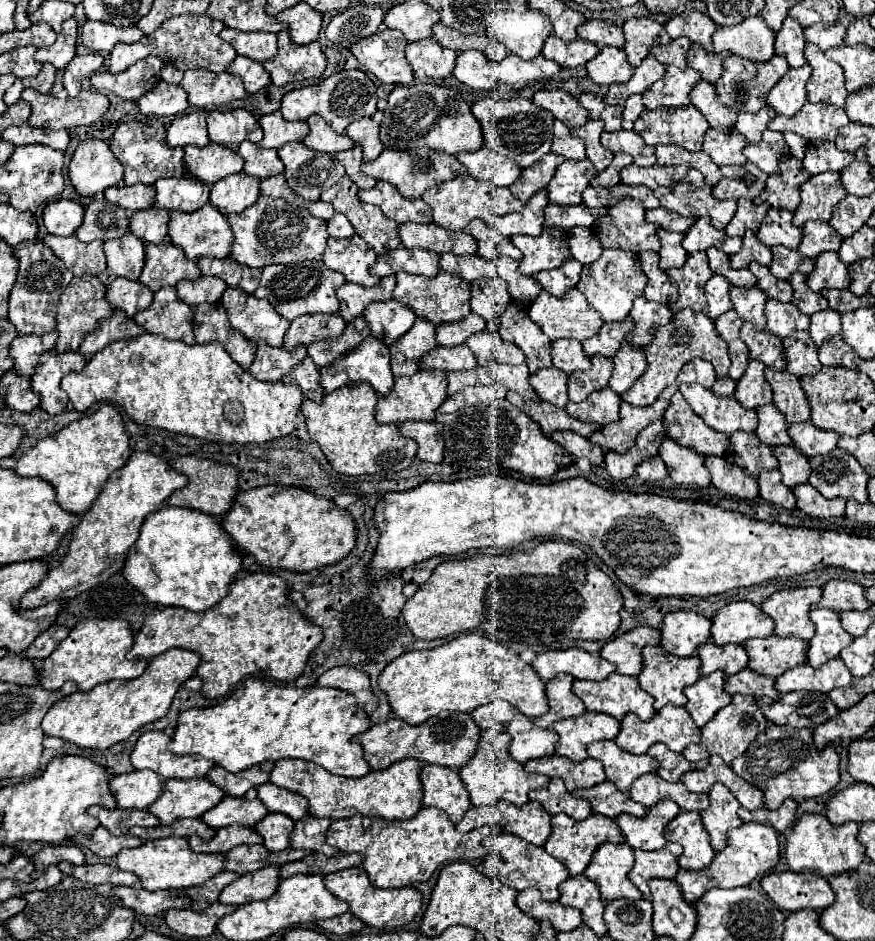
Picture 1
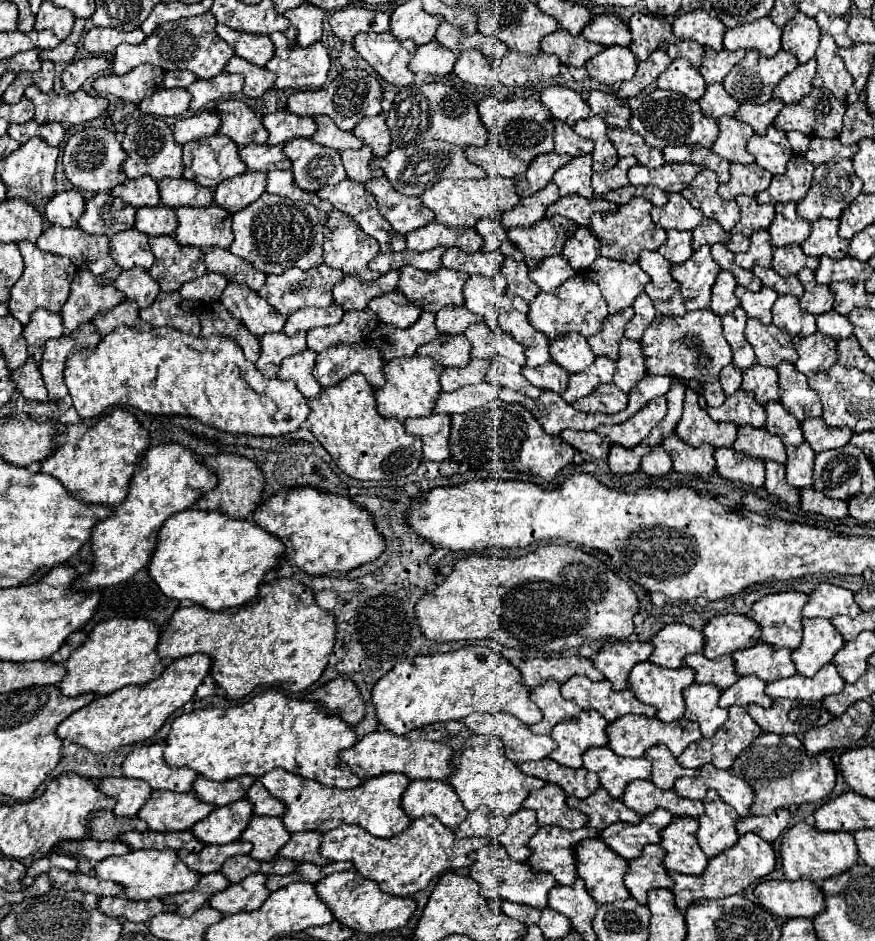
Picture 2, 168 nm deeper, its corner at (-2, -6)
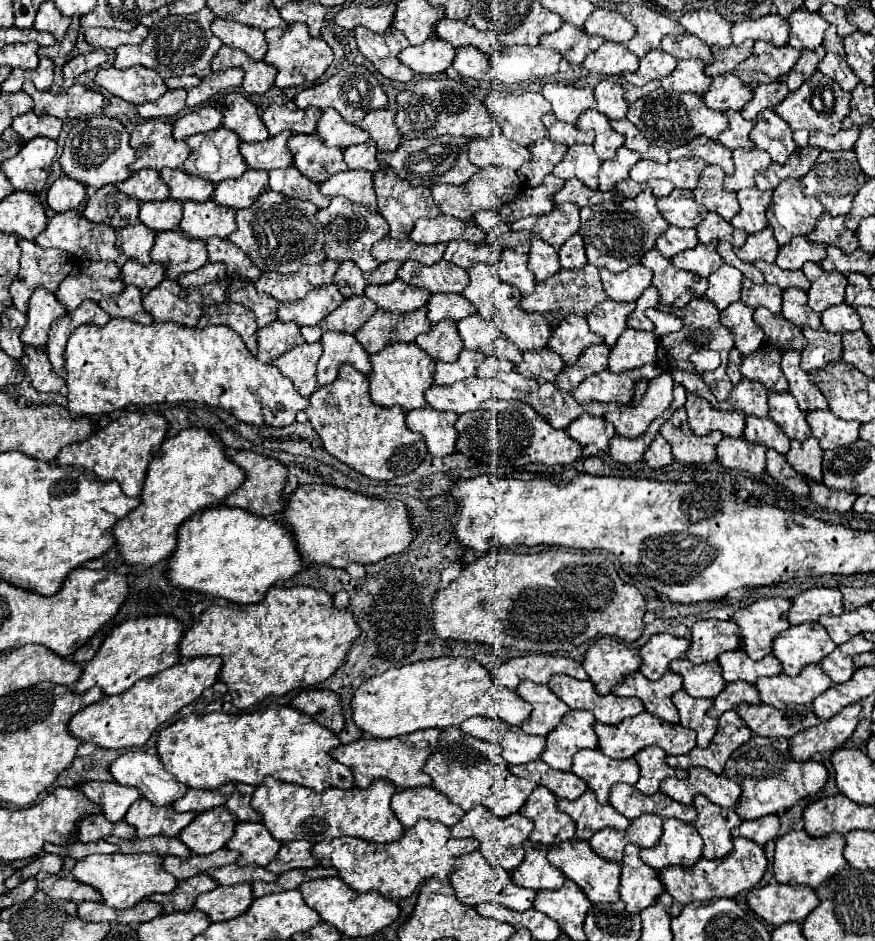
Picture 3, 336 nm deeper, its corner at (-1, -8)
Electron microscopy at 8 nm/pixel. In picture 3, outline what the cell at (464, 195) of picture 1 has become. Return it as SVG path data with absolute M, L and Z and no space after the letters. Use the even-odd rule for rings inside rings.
M482 168L466 184L460 184L460 186L436 184L432 188L432 198L434 198L434 204L440 208L442 214L454 216L454 218L458 218L462 222L472 222L472 216L478 210L498 212L498 210L502 210L502 206L506 202L514 200L518 192L520 192L520 180L518 180L516 172L502 170L502 168Z

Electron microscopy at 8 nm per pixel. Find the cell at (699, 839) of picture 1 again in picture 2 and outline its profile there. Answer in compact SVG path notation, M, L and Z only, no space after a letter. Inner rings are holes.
M673 818L671 824L661 832L661 846L665 848L663 866L681 874L701 874L707 866L707 856L695 838L697 820Z

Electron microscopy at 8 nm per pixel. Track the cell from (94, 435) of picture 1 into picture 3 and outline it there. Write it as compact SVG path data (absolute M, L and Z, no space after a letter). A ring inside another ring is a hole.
M126 412L124 416L110 422L106 428L96 430L84 442L70 444L60 450L56 464L58 466L78 466L92 470L102 482L118 480L122 492L130 498L136 498L142 492L144 474L150 458L158 450L164 440L168 422L158 414L142 414L142 412Z

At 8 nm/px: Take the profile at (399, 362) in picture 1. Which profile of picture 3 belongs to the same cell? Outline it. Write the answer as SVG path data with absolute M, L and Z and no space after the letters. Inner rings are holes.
M426 308L414 314L386 314L378 310L360 330L354 332L356 340L366 352L378 354L382 348L396 342L414 342L416 336L430 332Z

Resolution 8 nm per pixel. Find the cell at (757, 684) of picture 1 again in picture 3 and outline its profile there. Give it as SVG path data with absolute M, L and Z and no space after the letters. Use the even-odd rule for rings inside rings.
M742 680L730 682L730 684L718 694L718 698L714 698L714 706L712 706L708 712L710 712L714 718L718 718L718 716L722 716L726 710L732 710L732 708L736 708L736 706L742 704L742 702L746 702L746 704L758 704L758 702L760 702L760 694L758 694L756 686L750 684L750 682L742 682Z

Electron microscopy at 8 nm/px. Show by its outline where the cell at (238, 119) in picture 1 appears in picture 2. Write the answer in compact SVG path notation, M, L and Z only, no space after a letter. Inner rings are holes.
M229 98L215 106L217 116L221 118L219 134L229 136L239 146L247 146L251 142L263 144L267 142L267 130L261 124L261 118L241 100Z

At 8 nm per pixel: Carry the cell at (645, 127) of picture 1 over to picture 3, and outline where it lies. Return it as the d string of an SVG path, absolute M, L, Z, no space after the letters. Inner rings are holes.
M662 88L640 98L638 102L630 104L626 120L630 120L646 136L646 140L650 144L660 146L664 150L684 146L686 142L694 140L696 136L708 136L708 138L716 140L718 134L726 130L724 112L706 108L706 104L702 102L700 96L686 94L686 92L668 92Z

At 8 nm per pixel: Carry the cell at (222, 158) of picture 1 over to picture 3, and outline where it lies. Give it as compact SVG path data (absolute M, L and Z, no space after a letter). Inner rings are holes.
M224 126L190 136L186 144L190 148L190 156L184 162L184 170L190 176L218 184L222 180L242 176L248 168L238 152L240 138Z

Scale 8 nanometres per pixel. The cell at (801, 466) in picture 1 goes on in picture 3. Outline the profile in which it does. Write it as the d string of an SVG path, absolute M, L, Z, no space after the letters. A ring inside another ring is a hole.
M808 438L804 442L794 440L790 452L786 454L786 460L804 478L810 478L814 482L822 480L822 450L816 438Z

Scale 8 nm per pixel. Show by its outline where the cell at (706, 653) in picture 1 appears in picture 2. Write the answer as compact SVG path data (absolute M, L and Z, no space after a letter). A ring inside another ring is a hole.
M691 654L691 656L685 656L685 666L695 670L695 682L715 684L719 690L729 688L739 678L735 674L731 656L719 656L713 660L707 660L703 654Z

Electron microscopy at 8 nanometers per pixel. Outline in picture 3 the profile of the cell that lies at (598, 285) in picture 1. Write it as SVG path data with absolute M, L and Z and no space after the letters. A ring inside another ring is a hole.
M636 264L636 266L630 266L630 270L624 270L618 274L602 268L600 278L610 300L636 302L640 294L650 286L652 274L642 264Z

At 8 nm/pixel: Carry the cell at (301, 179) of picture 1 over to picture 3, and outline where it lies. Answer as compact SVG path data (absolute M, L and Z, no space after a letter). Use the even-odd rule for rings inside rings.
M292 134L288 148L300 174L316 184L322 184L330 176L348 170L342 150L326 146L316 134Z

